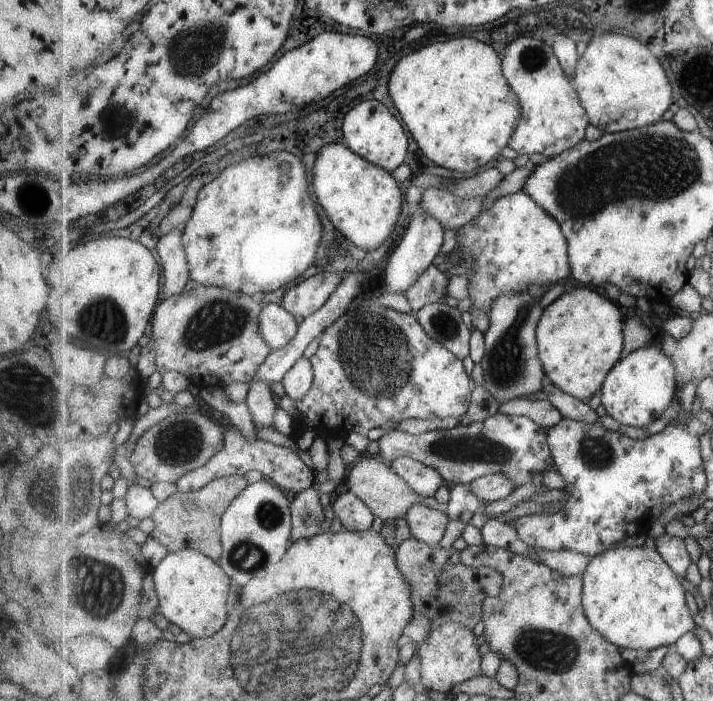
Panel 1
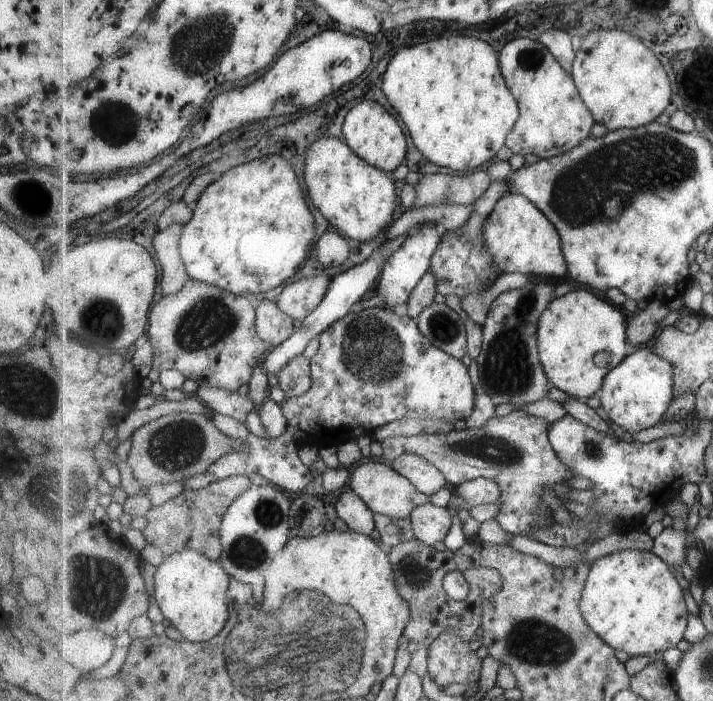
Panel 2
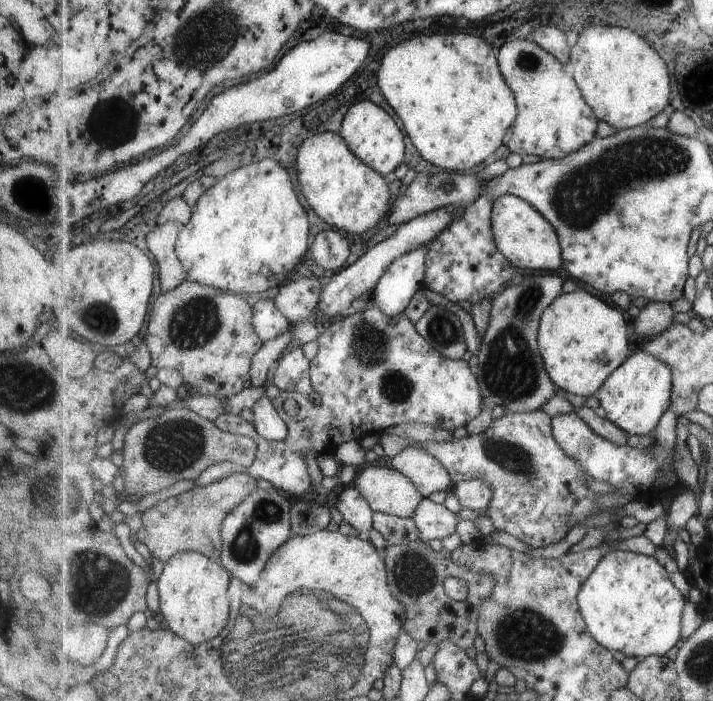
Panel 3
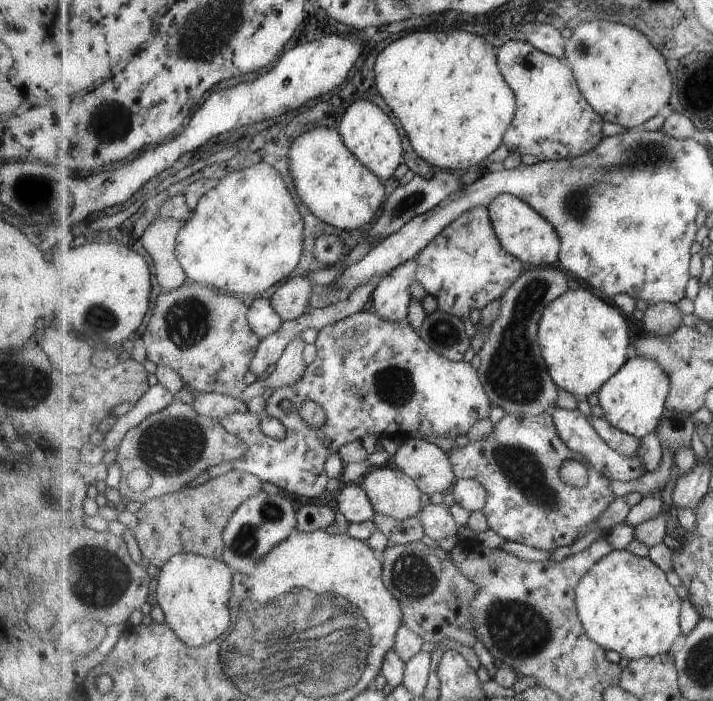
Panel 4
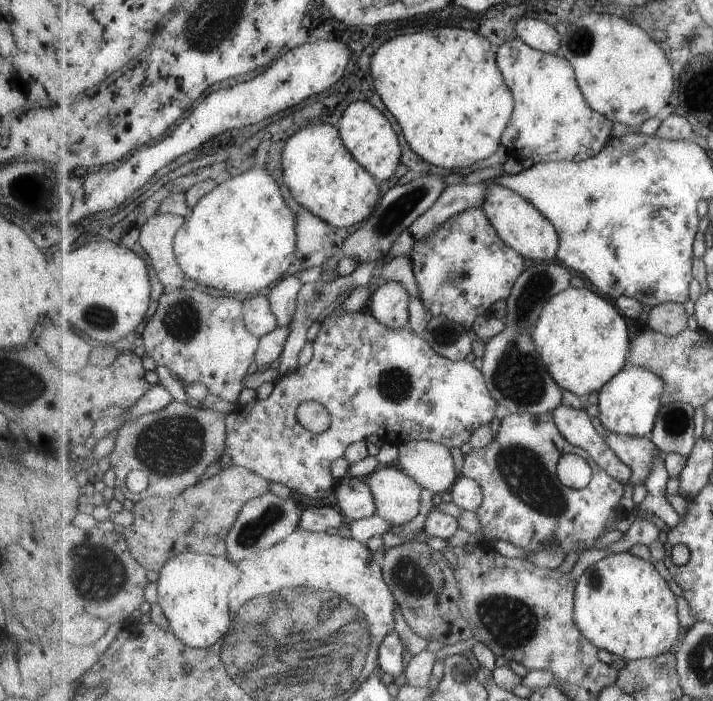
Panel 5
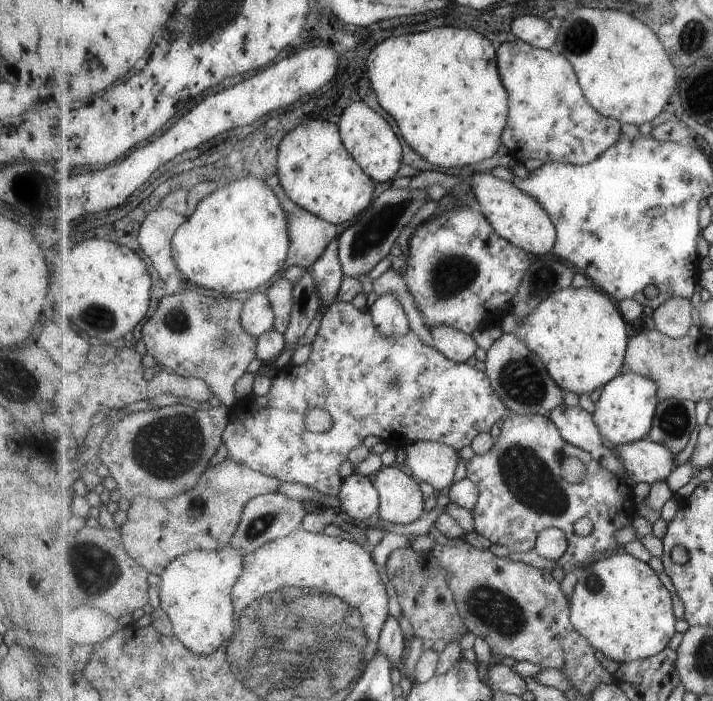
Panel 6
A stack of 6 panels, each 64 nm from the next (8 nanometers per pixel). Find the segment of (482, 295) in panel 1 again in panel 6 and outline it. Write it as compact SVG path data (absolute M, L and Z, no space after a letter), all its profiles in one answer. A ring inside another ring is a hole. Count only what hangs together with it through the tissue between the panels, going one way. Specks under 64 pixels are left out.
M475 172L470 183L476 197L476 207L486 215L503 238L515 246L523 247L534 258L548 258L553 255L558 237L554 220L532 194L518 187L513 180L506 182L489 172Z

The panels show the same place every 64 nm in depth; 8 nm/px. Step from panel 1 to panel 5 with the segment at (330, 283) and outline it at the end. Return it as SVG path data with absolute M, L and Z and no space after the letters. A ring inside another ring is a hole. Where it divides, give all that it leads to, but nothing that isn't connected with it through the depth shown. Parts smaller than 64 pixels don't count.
M285 275L270 290L268 299L277 317L279 327L289 327L293 322L294 314L298 307L298 296L300 295L302 286L303 283L299 282L299 278Z

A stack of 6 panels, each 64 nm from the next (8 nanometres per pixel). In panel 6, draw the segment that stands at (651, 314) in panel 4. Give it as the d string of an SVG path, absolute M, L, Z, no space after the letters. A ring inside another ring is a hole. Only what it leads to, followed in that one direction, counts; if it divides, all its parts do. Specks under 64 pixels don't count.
M671 297L653 312L657 330L674 339L686 337L693 322L693 302L687 297Z

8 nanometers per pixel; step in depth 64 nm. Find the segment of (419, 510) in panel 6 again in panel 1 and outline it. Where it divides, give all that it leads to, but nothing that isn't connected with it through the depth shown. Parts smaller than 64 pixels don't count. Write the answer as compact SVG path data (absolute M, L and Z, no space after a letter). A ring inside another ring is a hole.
M363 455L361 462L351 466L350 473L344 479L349 490L361 498L373 511L373 514L383 521L406 518L410 509L419 503L430 508L437 507L438 510L446 513L447 503L439 504L434 497L423 498L417 494L415 489L404 478L401 478L391 465L383 462L380 456Z

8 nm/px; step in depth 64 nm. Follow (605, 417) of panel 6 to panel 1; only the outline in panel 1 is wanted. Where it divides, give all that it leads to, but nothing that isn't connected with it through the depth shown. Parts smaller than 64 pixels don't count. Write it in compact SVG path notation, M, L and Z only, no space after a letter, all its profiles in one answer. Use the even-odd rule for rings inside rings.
M645 345L623 357L607 375L600 390L600 400L606 413L619 424L647 428L654 419L663 422L675 398L676 368L661 346Z

